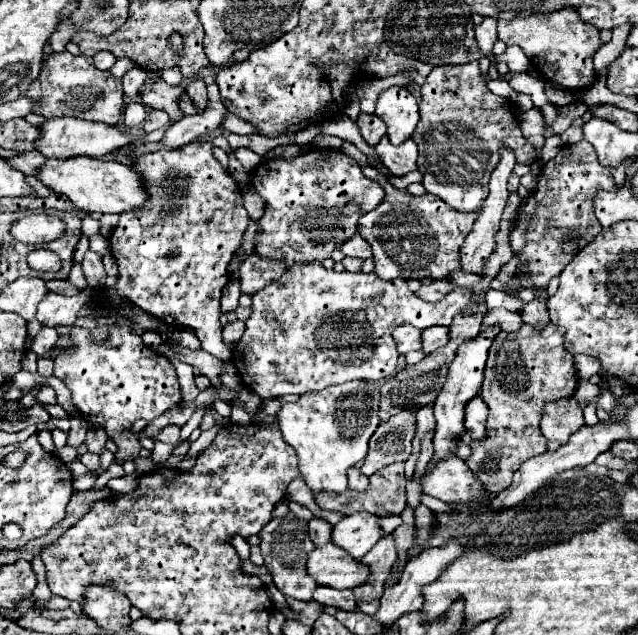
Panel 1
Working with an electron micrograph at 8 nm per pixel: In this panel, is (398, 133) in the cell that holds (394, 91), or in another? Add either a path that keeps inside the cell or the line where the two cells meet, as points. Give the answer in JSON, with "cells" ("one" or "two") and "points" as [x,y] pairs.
{"cells":"one","points":[[395,118]]}

